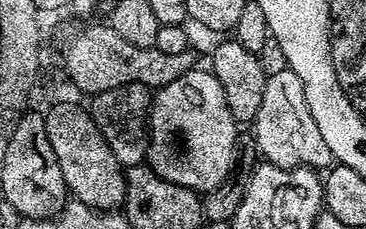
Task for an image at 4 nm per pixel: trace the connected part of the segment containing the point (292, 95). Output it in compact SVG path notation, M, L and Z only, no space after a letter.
M292 70L266 76L264 101L260 101L260 110L256 113L252 130L252 143L257 154L274 165L326 169L335 162L335 157L328 149L324 137L320 137L320 129L312 117L312 109L308 109L304 85Z

